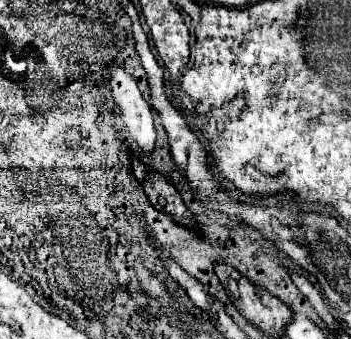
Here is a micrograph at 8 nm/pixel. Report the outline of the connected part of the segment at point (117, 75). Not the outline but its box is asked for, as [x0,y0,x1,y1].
[107,65,155,157]

